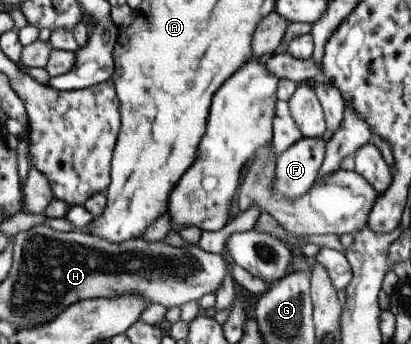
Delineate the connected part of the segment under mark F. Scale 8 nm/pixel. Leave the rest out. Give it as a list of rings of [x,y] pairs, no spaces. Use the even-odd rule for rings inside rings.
[[[321,137],[300,138],[275,157],[274,193],[282,199],[296,201],[311,191],[317,182],[325,152]]]

